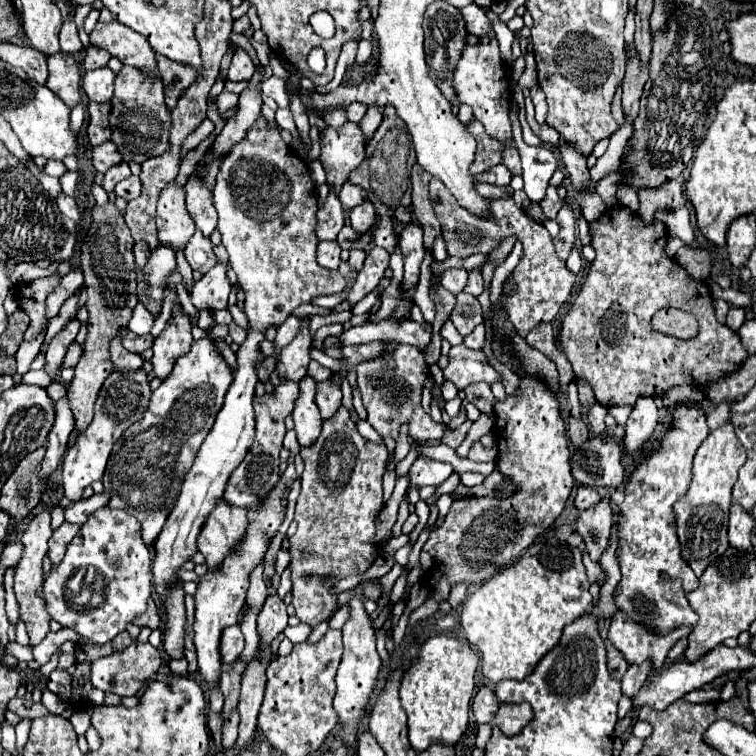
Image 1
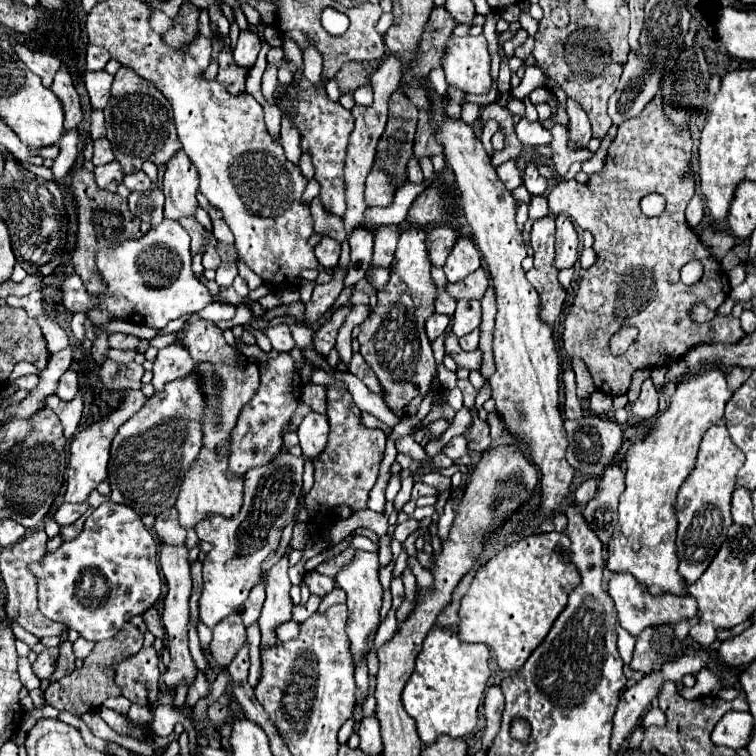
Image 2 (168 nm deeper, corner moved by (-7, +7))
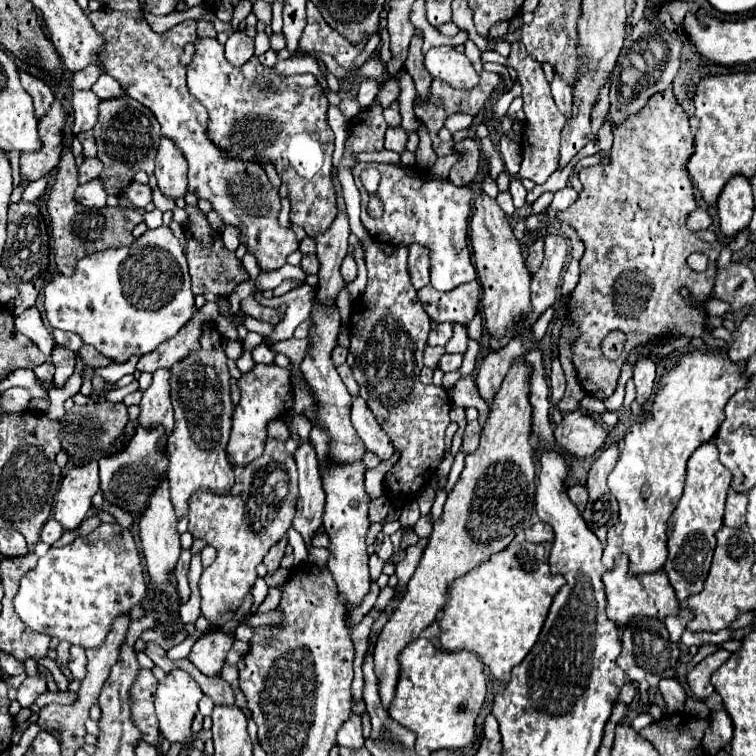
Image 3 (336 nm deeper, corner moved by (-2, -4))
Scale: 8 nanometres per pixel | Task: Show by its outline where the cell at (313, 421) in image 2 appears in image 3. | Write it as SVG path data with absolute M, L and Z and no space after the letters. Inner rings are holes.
M302 443L294 453L298 473L300 473L300 495L296 503L296 517L292 527L302 535L304 545L310 547L310 539L316 529L322 527L322 513L324 513L324 489L320 481L320 469L316 451L310 443Z

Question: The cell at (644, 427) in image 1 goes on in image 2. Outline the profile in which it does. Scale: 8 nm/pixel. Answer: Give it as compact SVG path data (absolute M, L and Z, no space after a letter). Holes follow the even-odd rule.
M647 378L641 386L641 394L637 398L637 402L631 406L631 412L643 420L649 420L657 414L657 392L655 392L655 386L651 382L651 378Z

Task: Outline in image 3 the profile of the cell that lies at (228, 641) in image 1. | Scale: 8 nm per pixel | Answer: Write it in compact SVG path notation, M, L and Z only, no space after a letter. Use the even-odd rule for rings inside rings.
M214 631L210 635L202 635L192 651L190 651L190 661L208 677L214 677L224 661L226 661L226 653L230 651L232 647L232 637L222 633L222 631Z

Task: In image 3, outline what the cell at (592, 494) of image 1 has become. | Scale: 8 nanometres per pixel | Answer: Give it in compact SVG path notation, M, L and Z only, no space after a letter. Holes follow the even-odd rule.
M572 485L572 487L568 487L566 493L568 493L570 501L572 501L580 511L586 507L586 503L588 503L588 491L586 491L584 485Z

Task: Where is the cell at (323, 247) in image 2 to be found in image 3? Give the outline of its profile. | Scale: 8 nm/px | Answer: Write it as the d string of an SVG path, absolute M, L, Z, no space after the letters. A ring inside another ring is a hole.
M304 255L302 261L300 261L300 269L302 269L306 275L316 275L316 273L318 273L318 267L320 267L320 263L318 263L316 255Z

